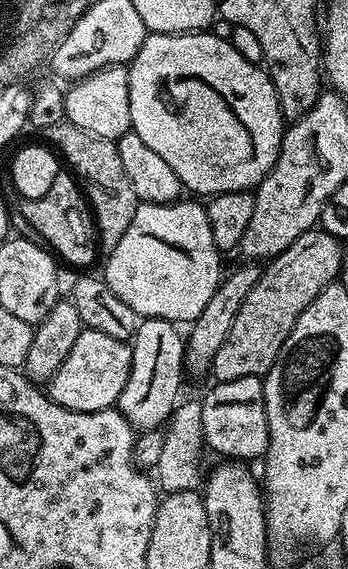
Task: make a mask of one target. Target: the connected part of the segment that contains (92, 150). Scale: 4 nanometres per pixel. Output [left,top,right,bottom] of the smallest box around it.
[43,120,139,252]

